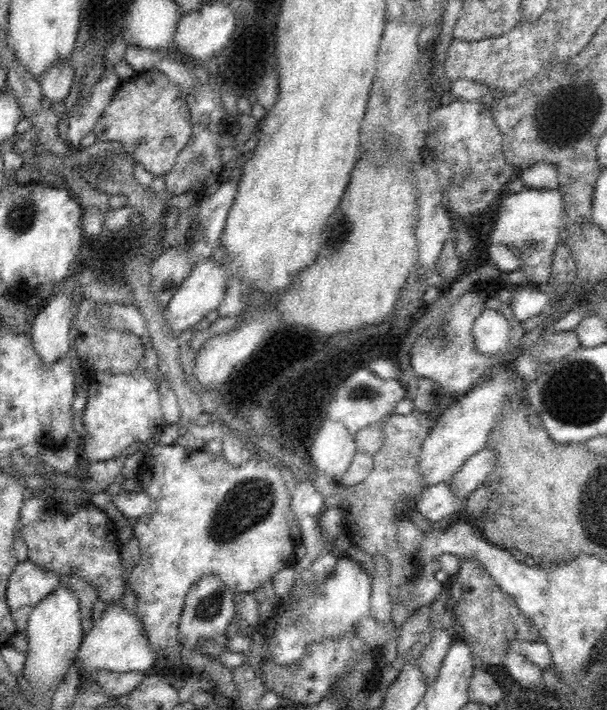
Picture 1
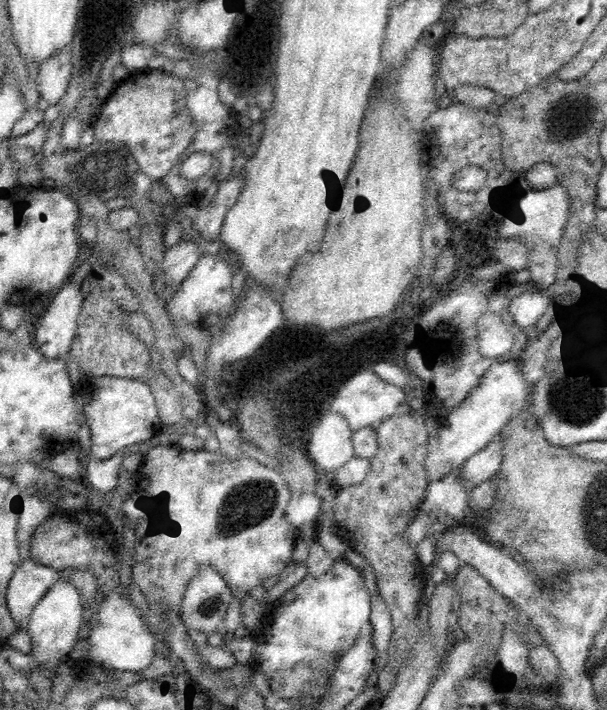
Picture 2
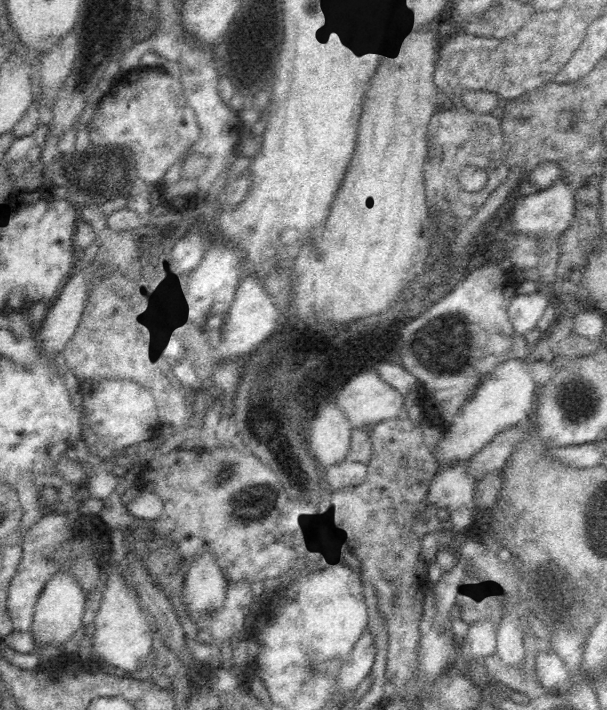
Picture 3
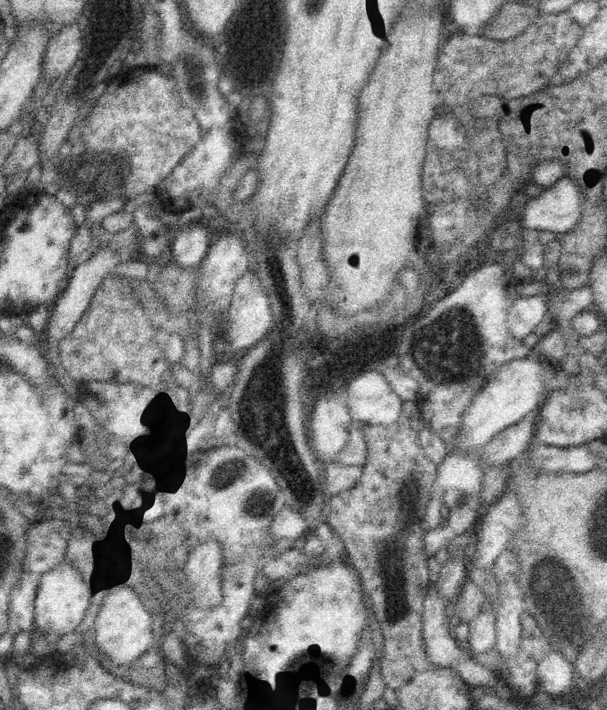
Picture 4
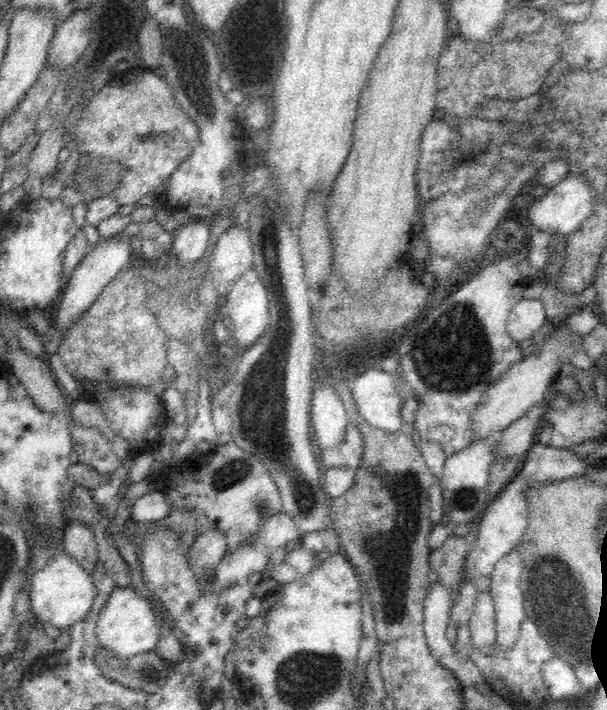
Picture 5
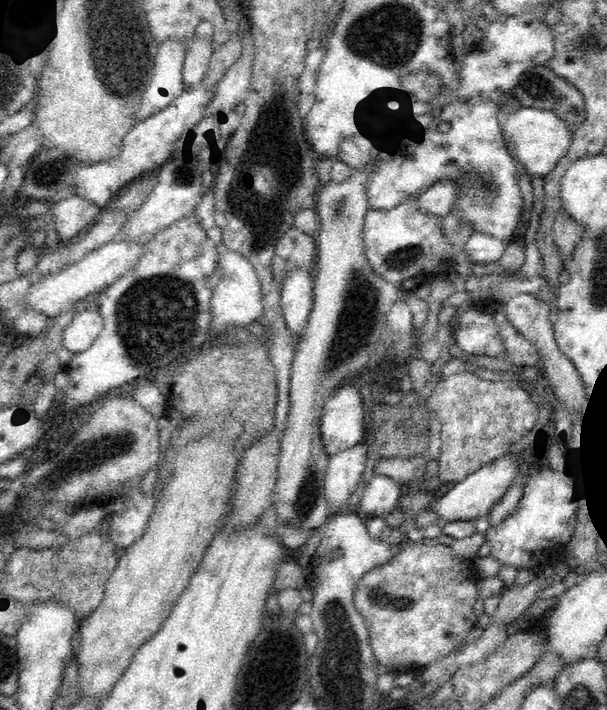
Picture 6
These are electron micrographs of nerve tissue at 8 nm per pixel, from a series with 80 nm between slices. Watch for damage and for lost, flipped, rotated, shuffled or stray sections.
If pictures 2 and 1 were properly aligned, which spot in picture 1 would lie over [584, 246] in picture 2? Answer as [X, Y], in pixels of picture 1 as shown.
[584, 246]

